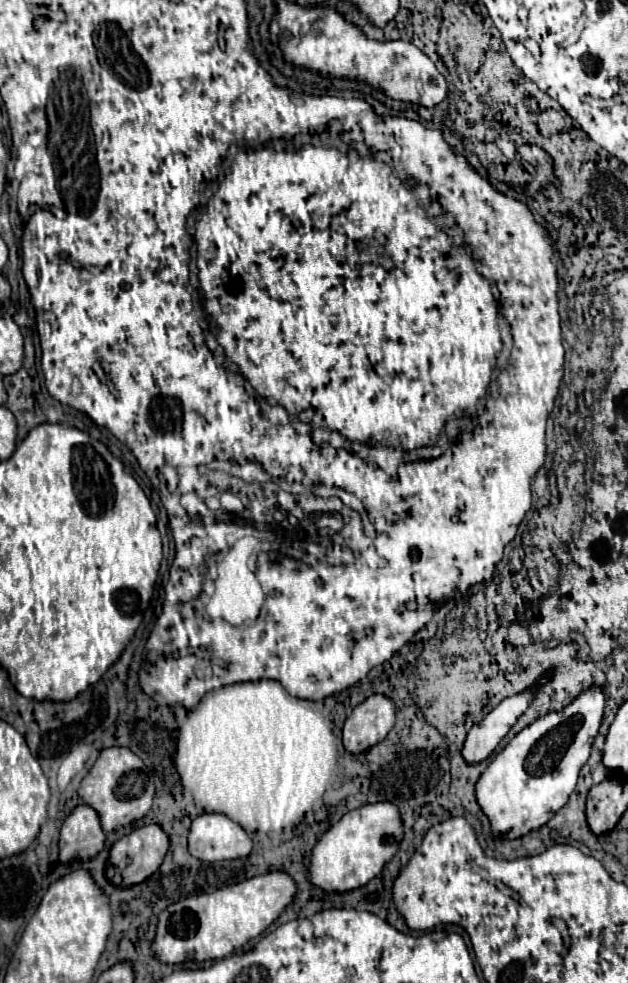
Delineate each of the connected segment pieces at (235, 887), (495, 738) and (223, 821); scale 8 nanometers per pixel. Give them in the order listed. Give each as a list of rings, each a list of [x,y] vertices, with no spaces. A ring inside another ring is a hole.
[[[272,870],[268,874],[224,886],[212,894],[190,896],[160,912],[154,952],[162,962],[166,960],[168,964],[224,958],[236,948],[242,948],[248,940],[260,936],[286,910],[286,906],[292,904],[294,896],[296,882],[288,872],[282,870]]]
[[[536,686],[502,700],[480,724],[476,724],[464,742],[462,756],[466,762],[482,762],[486,760],[500,740],[510,732],[516,720],[526,712],[530,702],[536,696]]]
[[[202,814],[192,822],[188,834],[190,854],[204,862],[244,858],[252,850],[252,840],[242,826],[224,814]]]

